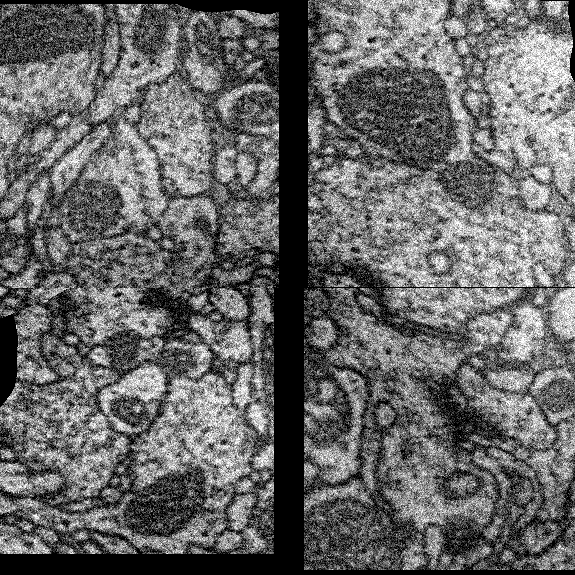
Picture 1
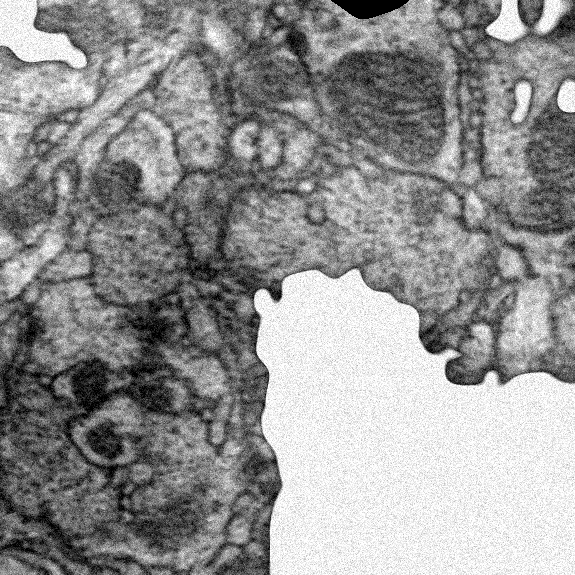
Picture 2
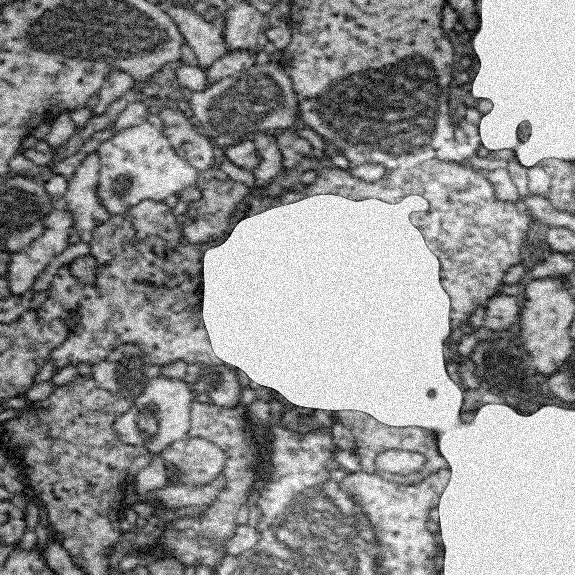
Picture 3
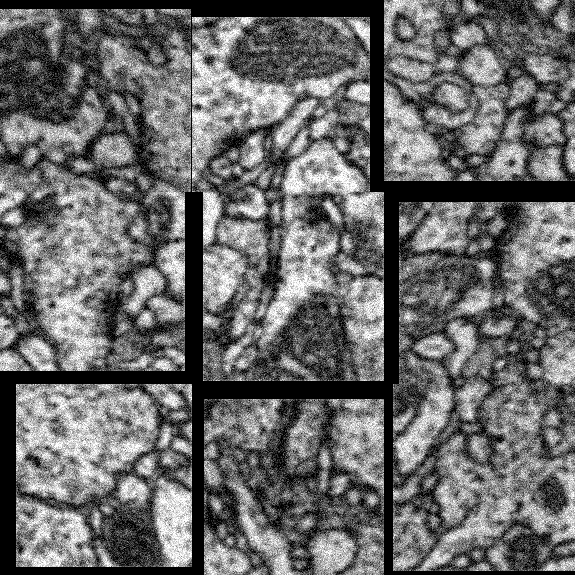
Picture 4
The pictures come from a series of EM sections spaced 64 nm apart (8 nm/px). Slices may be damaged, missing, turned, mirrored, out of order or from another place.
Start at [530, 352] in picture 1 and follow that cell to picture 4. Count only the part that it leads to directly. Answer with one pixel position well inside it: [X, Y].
[133, 492]

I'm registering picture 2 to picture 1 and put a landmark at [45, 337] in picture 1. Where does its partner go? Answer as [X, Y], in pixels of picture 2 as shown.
[7, 363]

